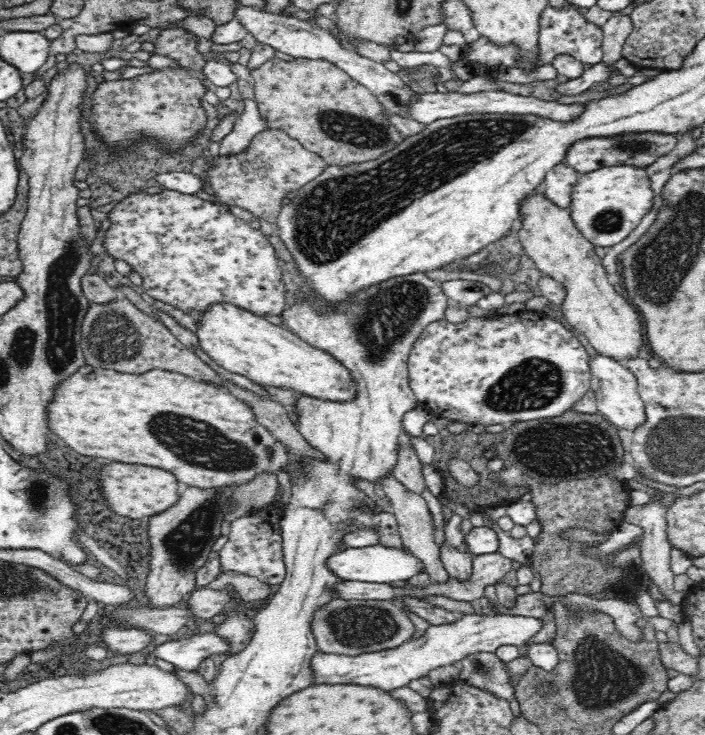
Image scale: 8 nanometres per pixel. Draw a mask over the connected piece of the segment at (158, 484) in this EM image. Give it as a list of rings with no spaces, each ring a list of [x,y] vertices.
[[[118,462],[104,466],[100,470],[100,486],[112,511],[128,518],[160,514],[175,506],[181,498],[178,496],[178,480],[174,474],[168,470],[140,464]]]

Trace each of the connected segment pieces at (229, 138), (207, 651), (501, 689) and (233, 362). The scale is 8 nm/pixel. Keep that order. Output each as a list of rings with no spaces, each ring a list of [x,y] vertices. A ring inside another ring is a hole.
[[[244,99],[245,107],[237,116],[233,129],[219,141],[219,154],[229,155],[242,152],[260,132],[268,130],[268,119],[262,117],[255,100]]]
[[[205,627],[192,633],[192,637],[155,646],[152,652],[146,654],[146,658],[159,658],[174,664],[180,670],[196,672],[202,660],[225,653],[228,649],[227,641]]]
[[[492,652],[468,654],[459,664],[459,678],[470,686],[495,694],[510,702],[515,698],[515,686],[508,665]]]
[[[219,302],[210,305],[197,320],[196,334],[198,335],[199,348],[202,349],[216,364],[222,366],[229,372],[242,374],[250,380],[262,386],[276,386],[296,391],[297,394],[306,394],[310,397],[324,399],[325,401],[349,401],[357,393],[355,380],[351,372],[340,364],[331,354],[324,352],[302,340],[283,325],[274,325],[248,310],[239,306]]]

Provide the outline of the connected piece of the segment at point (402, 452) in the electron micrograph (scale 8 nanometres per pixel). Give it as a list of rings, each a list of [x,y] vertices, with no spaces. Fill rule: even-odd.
[[[402,441],[397,456],[398,461],[391,473],[392,476],[400,484],[403,484],[408,492],[422,495],[423,490],[426,490],[427,487],[422,475],[423,464],[418,459],[415,450],[408,446],[405,441]]]

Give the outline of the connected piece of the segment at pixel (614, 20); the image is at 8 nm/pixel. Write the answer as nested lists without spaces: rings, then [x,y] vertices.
[[[612,16],[601,29],[603,63],[612,66],[623,57],[623,44],[633,30],[633,23],[629,16]]]

